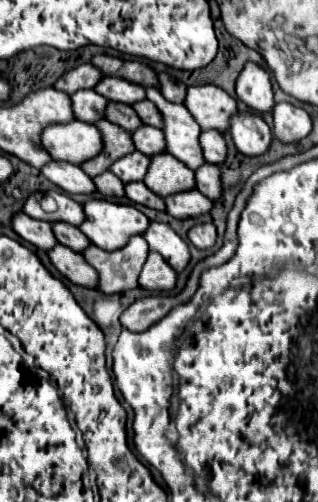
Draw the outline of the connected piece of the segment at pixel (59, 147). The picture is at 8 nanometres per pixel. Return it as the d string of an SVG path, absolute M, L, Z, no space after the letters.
M80 120L54 124L44 130L42 146L54 160L80 166L80 160L100 152L100 132L96 132L96 126Z

